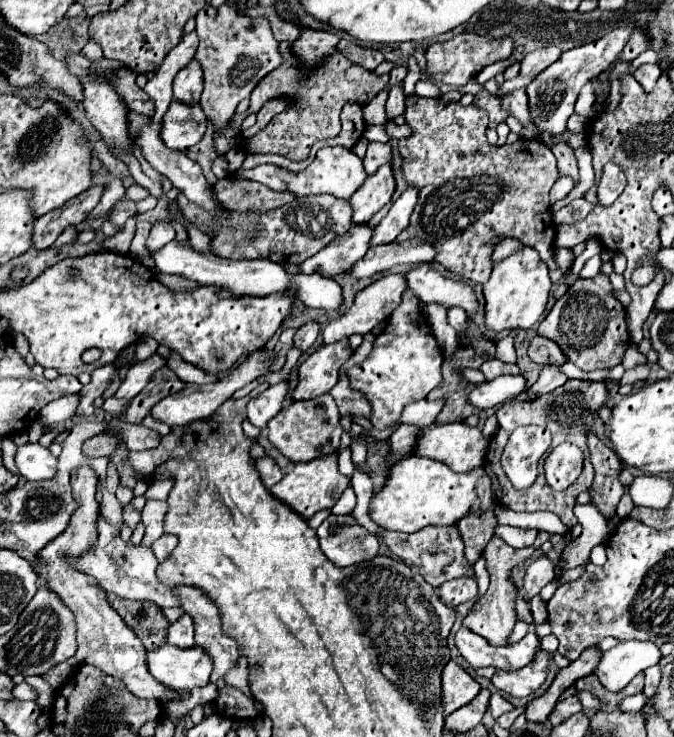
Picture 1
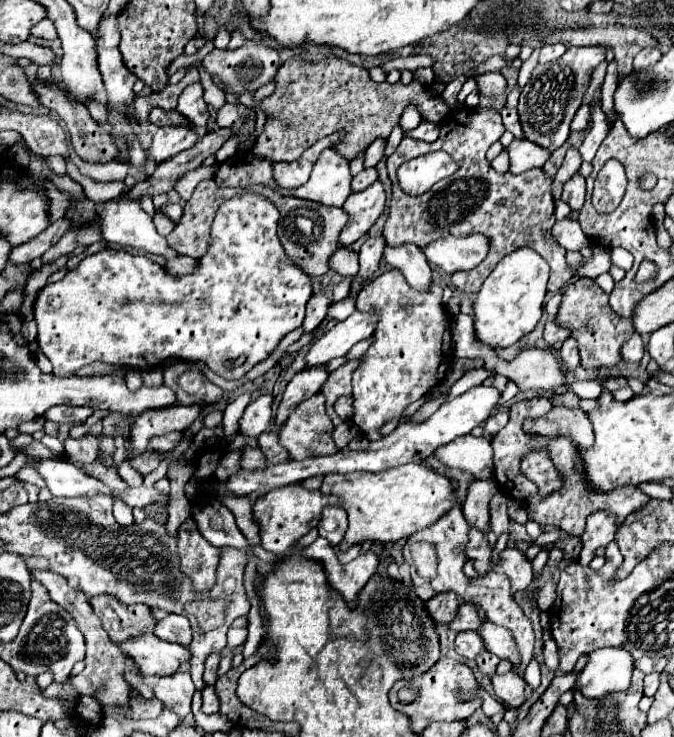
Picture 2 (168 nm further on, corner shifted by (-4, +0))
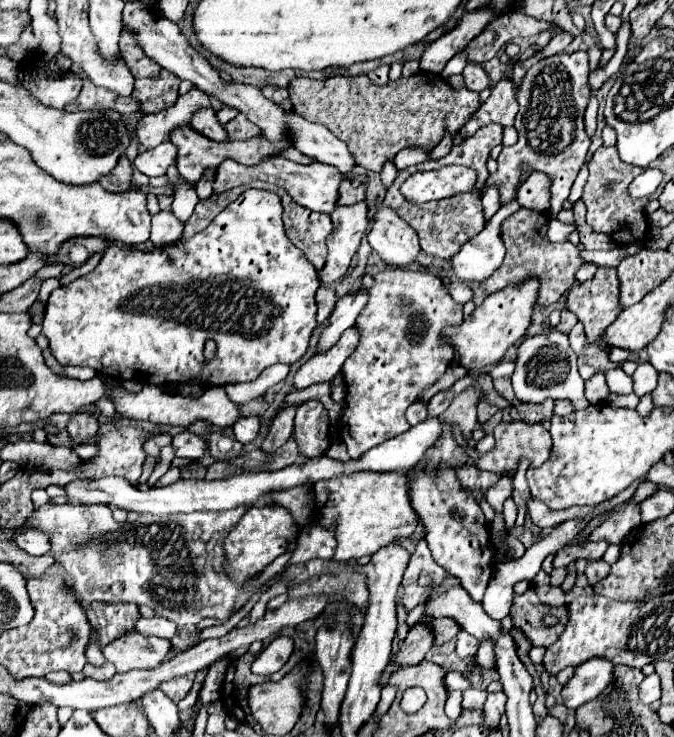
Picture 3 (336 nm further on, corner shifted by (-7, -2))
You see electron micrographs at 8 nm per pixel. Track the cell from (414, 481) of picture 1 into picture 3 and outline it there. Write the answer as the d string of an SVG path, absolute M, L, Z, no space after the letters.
M357 472L353 476L337 476L313 484L313 492L317 498L317 512L321 514L319 522L329 526L335 520L335 514L339 518L335 550L335 560L339 562L375 554L387 544L409 538L421 522L411 506L409 476L403 472Z

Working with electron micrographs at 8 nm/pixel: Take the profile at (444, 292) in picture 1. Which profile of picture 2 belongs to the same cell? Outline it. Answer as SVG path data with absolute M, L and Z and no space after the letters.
M386 244L384 246L384 260L392 268L398 268L412 288L428 290L428 286L432 282L432 272L428 268L426 256L422 254L422 250L418 246L402 244L398 248L392 248Z

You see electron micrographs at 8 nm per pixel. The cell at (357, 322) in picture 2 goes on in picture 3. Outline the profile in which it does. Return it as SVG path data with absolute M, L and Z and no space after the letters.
M351 326L347 328L339 342L335 346L331 346L327 352L317 352L313 354L295 374L293 386L303 390L311 384L319 384L319 382L331 382L331 378L341 370L343 362L349 358L349 354L357 348L359 344L359 328Z

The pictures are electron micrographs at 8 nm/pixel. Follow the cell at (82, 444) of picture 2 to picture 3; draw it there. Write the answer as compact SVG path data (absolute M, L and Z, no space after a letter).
M81 412L81 414L75 414L69 424L67 424L67 432L69 436L73 438L73 444L83 444L83 442L89 442L91 438L97 436L97 430L99 430L99 424L97 424L97 418L87 414L87 412Z

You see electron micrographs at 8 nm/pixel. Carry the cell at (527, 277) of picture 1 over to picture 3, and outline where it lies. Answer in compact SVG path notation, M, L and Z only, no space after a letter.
M531 276L519 284L509 284L503 290L489 294L481 306L473 310L471 316L463 320L457 328L445 328L447 342L459 352L461 366L469 372L479 372L487 366L493 366L503 360L505 352L525 336L531 326L533 308L539 298L539 278Z

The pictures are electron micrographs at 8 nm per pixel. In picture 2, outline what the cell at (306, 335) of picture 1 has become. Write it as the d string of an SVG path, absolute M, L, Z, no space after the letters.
M314 294L308 300L306 306L306 320L304 320L304 332L312 332L316 330L328 316L328 306L330 306L330 298L324 294Z

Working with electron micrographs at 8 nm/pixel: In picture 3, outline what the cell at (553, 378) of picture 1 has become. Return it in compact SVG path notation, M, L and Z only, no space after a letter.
M577 322L575 328L569 332L569 342L571 342L571 348L575 354L581 354L587 346L587 340L585 340L585 334L583 334L583 324Z

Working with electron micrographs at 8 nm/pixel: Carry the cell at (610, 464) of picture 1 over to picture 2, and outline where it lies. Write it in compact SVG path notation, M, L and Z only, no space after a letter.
M552 406L552 410L542 418L526 422L526 434L528 436L538 434L538 436L550 436L550 438L568 436L574 442L578 442L578 446L594 444L592 424L588 422L586 412L578 408L572 410L566 406Z

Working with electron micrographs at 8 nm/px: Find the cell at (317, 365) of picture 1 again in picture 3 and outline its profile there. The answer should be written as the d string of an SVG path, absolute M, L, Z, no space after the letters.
M285 406L285 408L279 410L279 414L275 416L275 420L271 424L271 430L269 430L269 434L267 434L267 438L261 446L265 452L277 450L279 446L283 446L291 438L295 410L297 410L297 406Z

